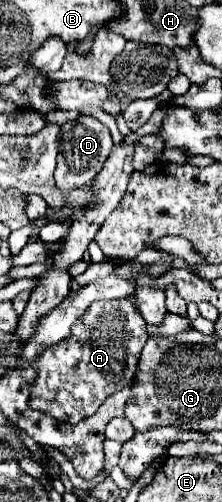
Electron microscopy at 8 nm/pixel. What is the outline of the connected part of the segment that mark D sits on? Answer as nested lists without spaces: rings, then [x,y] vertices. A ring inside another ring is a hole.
[[[77,116],[71,122],[61,124],[59,130],[59,156],[57,156],[57,188],[65,188],[65,192],[77,190],[93,182],[93,178],[103,168],[103,162],[109,158],[113,140],[111,132],[91,116]]]

